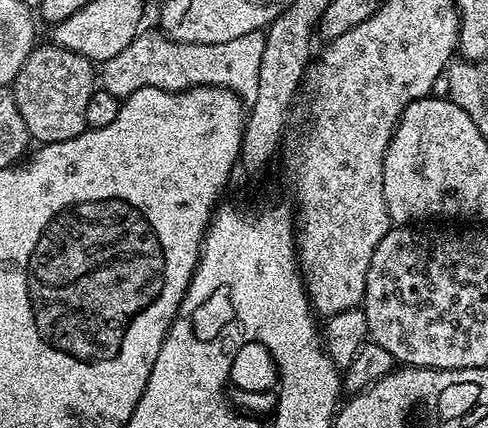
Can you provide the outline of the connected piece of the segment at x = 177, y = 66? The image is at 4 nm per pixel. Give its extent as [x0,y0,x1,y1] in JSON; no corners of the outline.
[98,32,264,107]

